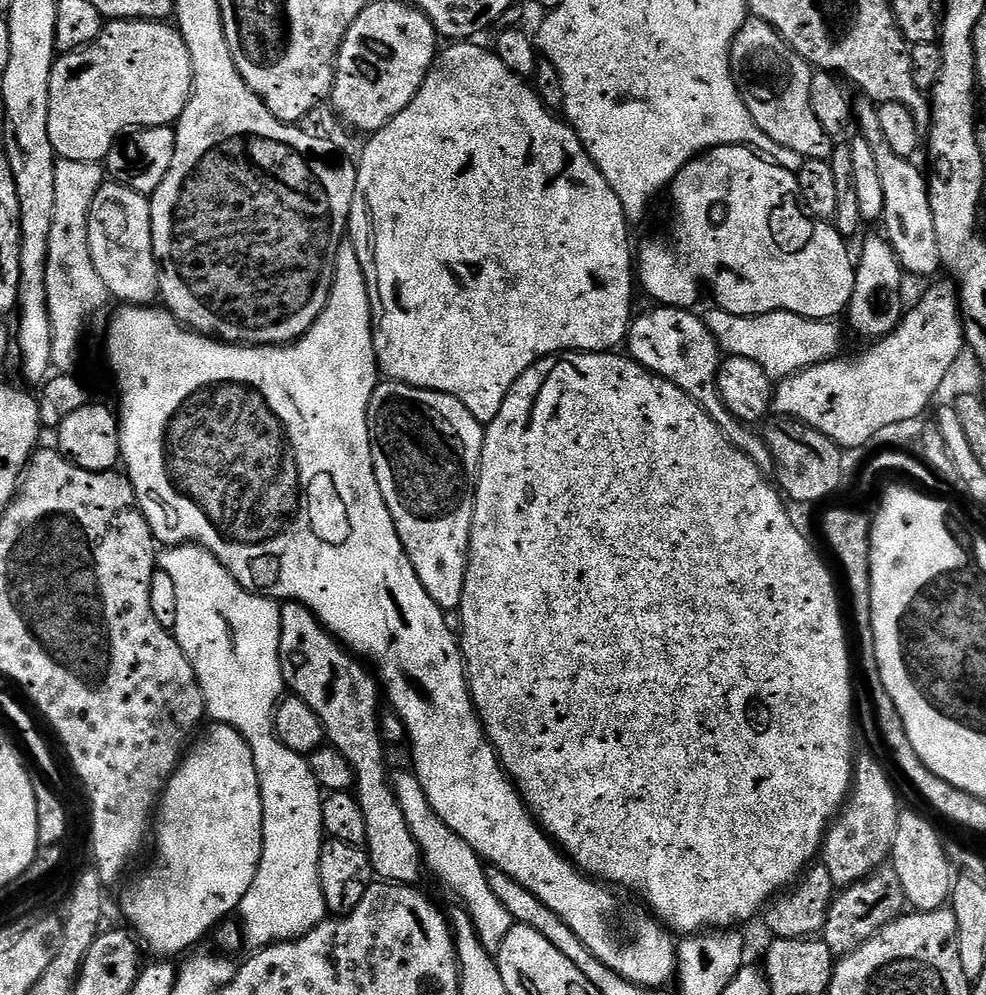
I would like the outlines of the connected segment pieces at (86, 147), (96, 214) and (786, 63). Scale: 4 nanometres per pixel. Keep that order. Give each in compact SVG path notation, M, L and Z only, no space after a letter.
M113 20L111 22L105 23L104 31L101 32L98 39L94 43L88 45L87 48L79 48L76 52L66 52L63 53L57 59L56 63L52 65L52 73L50 74L50 146L54 146L57 157L62 160L69 160L70 162L86 162L87 164L98 164L107 161L110 150L116 141L120 139L121 136L125 135L129 130L135 130L138 128L166 128L175 125L176 121L180 119L180 115L186 110L188 103L192 101L192 59L190 58L190 50L186 46L186 42L182 38L182 34L177 30L171 23L168 22L157 22L154 20Z
M106 182L98 190L98 194L94 194L94 202L90 206L88 241L90 242L90 258L94 258L94 270L98 270L98 278L102 278L109 297L113 301L121 300L119 303L124 306L148 306L159 297L160 266L154 254L152 202L149 197L121 184Z
M749 18L736 31L728 59L732 67L732 80L740 89L746 110L754 122L778 146L794 150L805 160L828 160L834 147L833 137L822 130L814 109L810 107L810 82L814 71L811 64L796 55L776 30L766 22Z

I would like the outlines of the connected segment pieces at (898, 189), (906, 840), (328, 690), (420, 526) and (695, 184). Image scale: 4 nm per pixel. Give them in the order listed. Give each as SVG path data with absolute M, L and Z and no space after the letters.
M860 98L852 105L855 127L860 127L859 135L874 150L874 159L878 166L878 179L882 181L884 195L884 219L882 235L894 250L901 269L912 276L935 277L942 265L938 254L938 238L934 235L934 212L930 210L928 181L925 173L912 160L903 160L890 150L886 134L882 134L882 125L878 123L878 107L867 98Z
M908 808L901 811L898 830L895 831L890 864L898 874L905 903L915 911L929 912L945 907L951 897L954 883L952 877L950 878L952 864L948 861L944 845L943 839L940 840L931 824L918 813Z
M288 602L281 607L280 665L287 691L302 698L302 702L306 702L306 706L310 706L310 710L318 714L327 743L337 748L346 758L346 762L350 762L356 776L354 792L360 798L362 815L366 817L366 851L372 859L373 873L381 881L412 886L417 883L420 872L422 873L420 847L410 834L410 826L406 826L406 818L402 818L402 806L398 806L398 798L392 789L390 769L386 763L386 743L380 733L382 688L377 677L359 663L363 664L320 623L320 619L305 604Z
M395 382L377 383L374 394L370 398L368 407L368 433L372 439L372 461L374 462L374 474L378 478L378 490L382 490L382 498L394 518L394 526L398 530L398 538L422 582L426 586L426 594L434 598L434 602L445 610L459 609L464 593L464 583L466 582L466 570L468 569L468 543L472 537L472 519L476 509L476 478L480 474L480 459L484 449L485 425L478 423L474 414L445 392L431 392L425 388L412 388L408 384L397 384Z
M742 144L718 146L695 156L687 166L673 178L670 185L672 192L672 237L669 240L652 240L649 244L639 245L638 259L634 264L634 272L638 277L638 284L644 287L644 292L650 299L656 300L657 305L665 308L695 309L700 300L700 287L705 284L712 291L716 299L715 307L728 311L730 315L758 316L771 312L786 311L790 314L800 315L802 318L823 321L835 321L836 315L843 313L852 301L854 286L856 285L856 265L850 262L847 253L848 240L841 236L831 223L817 222L804 211L800 199L800 187L796 181L796 173L786 170L782 166L773 164L764 159L759 152Z

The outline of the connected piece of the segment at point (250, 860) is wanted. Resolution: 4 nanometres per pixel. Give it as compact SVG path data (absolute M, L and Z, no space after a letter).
M213 723L211 727L212 729L200 741L197 739L187 749L186 755L176 765L176 771L172 773L172 777L170 777L168 784L164 787L164 794L158 801L158 811L154 816L156 865L153 868L146 869L144 876L138 877L120 896L120 908L124 911L125 918L132 923L130 925L131 931L139 937L143 947L147 951L149 948L156 955L153 957L156 958L176 958L172 956L186 951L187 948L194 947L208 931L211 933L217 925L227 921L231 917L228 915L231 912L233 915L239 909L246 890L250 890L250 882L254 882L254 874L258 870L258 862L262 854L262 794L260 793L260 783L258 782L258 770L254 770L254 754L250 750L246 738L242 738L242 734L238 734L238 730L234 730L228 724Z

